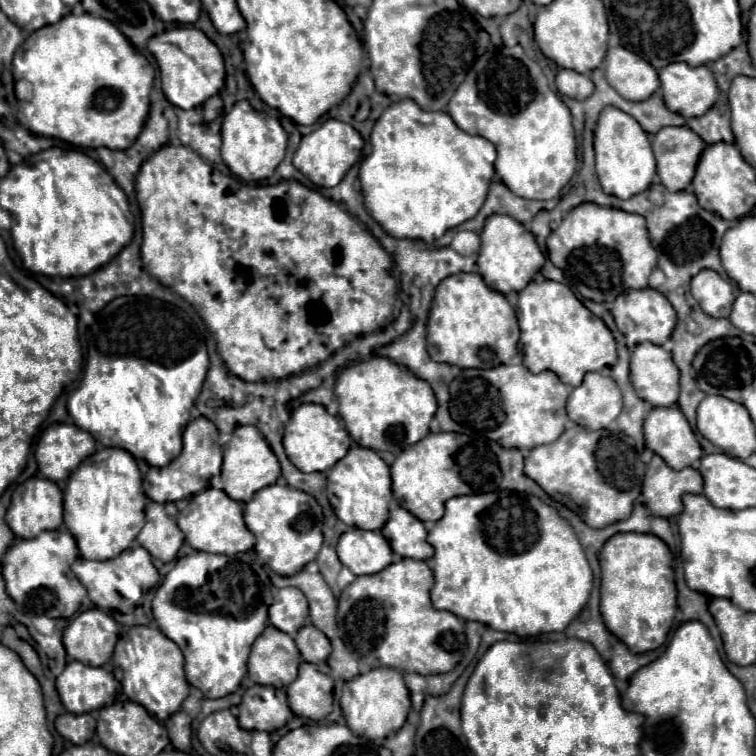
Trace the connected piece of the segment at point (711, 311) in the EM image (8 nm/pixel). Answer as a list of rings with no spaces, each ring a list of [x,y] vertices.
[[[707,269],[691,279],[691,295],[711,317],[729,317],[735,301],[733,287],[719,273]]]

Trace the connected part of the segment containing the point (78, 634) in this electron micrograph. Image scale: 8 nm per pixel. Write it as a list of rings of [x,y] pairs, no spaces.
[[[101,609],[79,613],[63,633],[63,645],[73,661],[93,667],[105,665],[119,637],[119,623]]]

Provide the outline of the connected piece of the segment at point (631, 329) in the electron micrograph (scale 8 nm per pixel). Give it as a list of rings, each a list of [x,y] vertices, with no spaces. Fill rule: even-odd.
[[[649,287],[639,289],[639,291],[623,291],[623,295],[619,295],[615,299],[615,303],[611,307],[611,315],[615,319],[617,329],[625,335],[629,349],[633,349],[639,343],[645,343],[645,341],[655,343],[655,345],[663,345],[669,339],[669,335],[677,323],[675,309],[665,299],[665,295],[655,289],[649,289]]]

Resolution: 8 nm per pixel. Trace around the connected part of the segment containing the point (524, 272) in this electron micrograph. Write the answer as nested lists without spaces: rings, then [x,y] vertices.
[[[509,215],[487,217],[481,233],[481,251],[477,257],[477,267],[489,289],[499,291],[503,295],[507,295],[509,291],[521,291],[527,283],[533,281],[535,273],[543,267],[543,263],[545,255],[541,253],[535,235],[527,231],[519,221]]]

